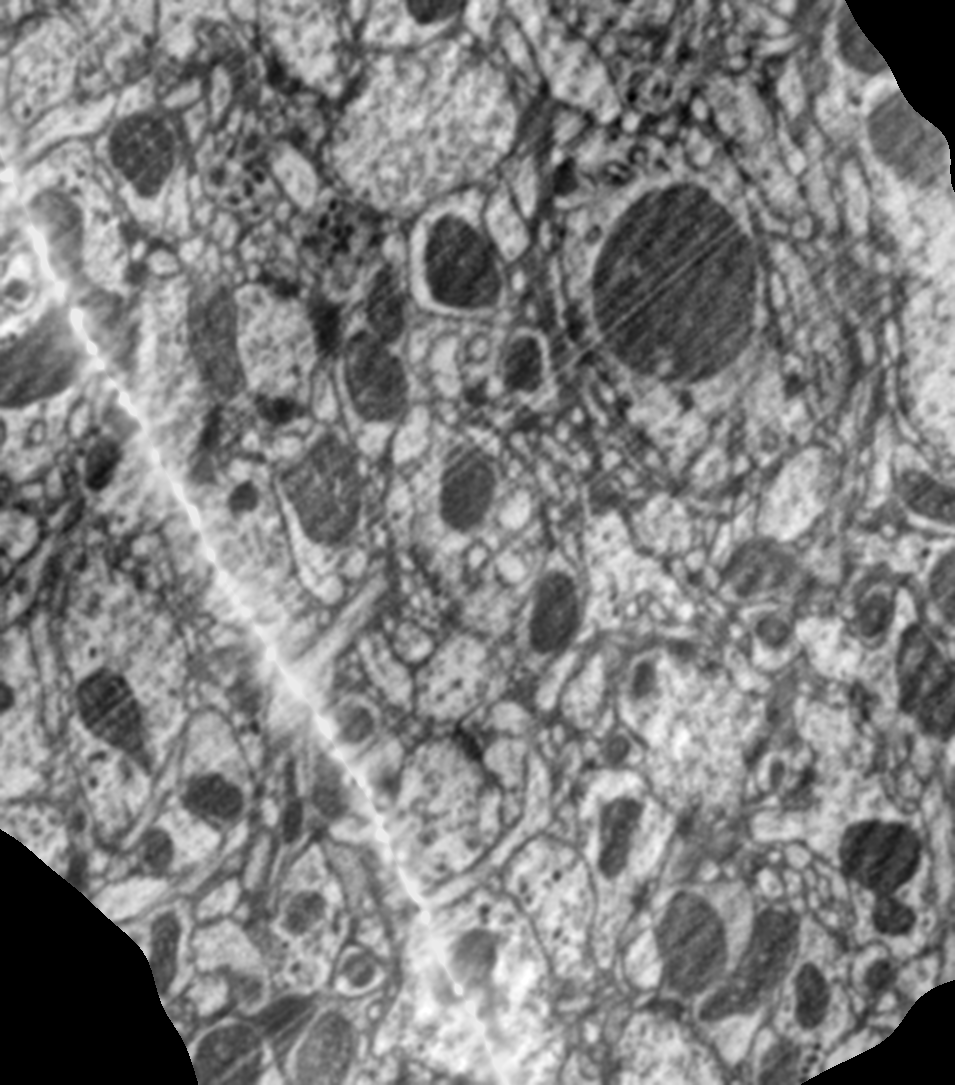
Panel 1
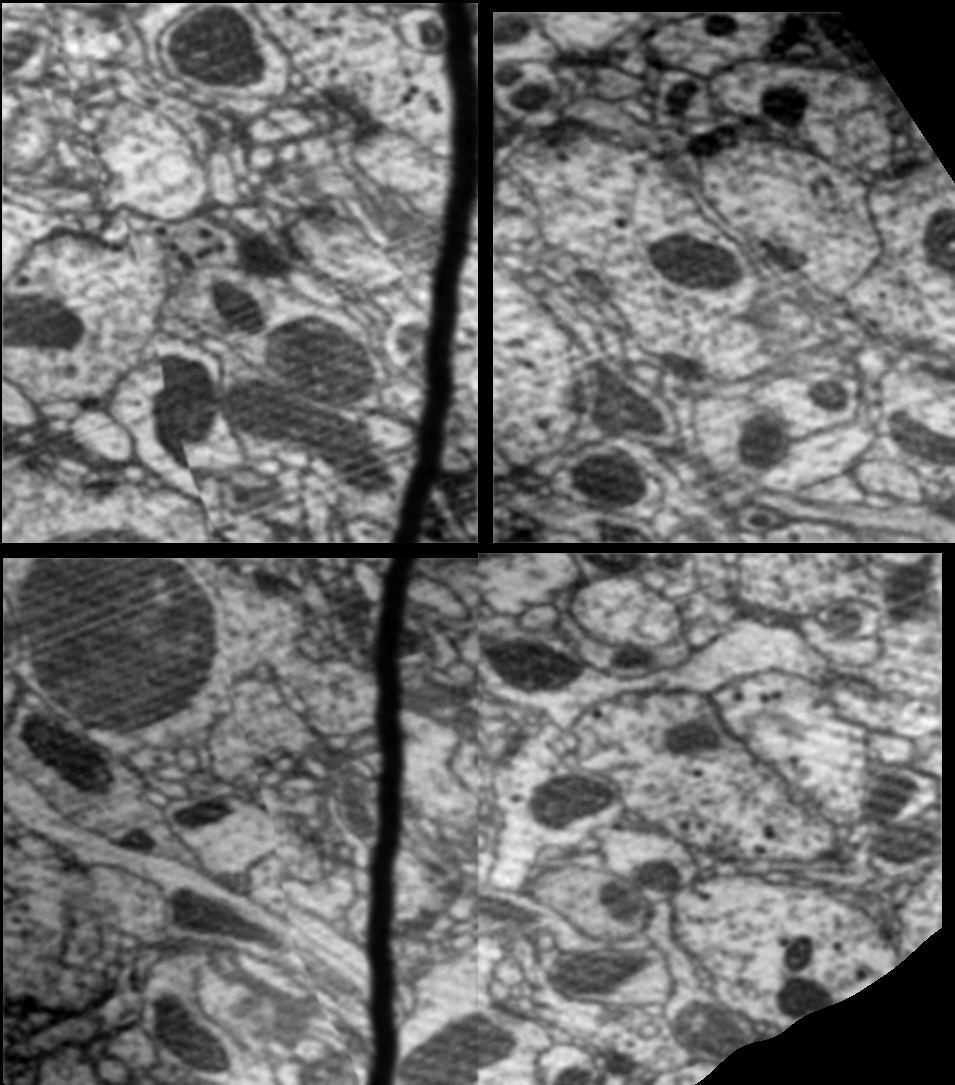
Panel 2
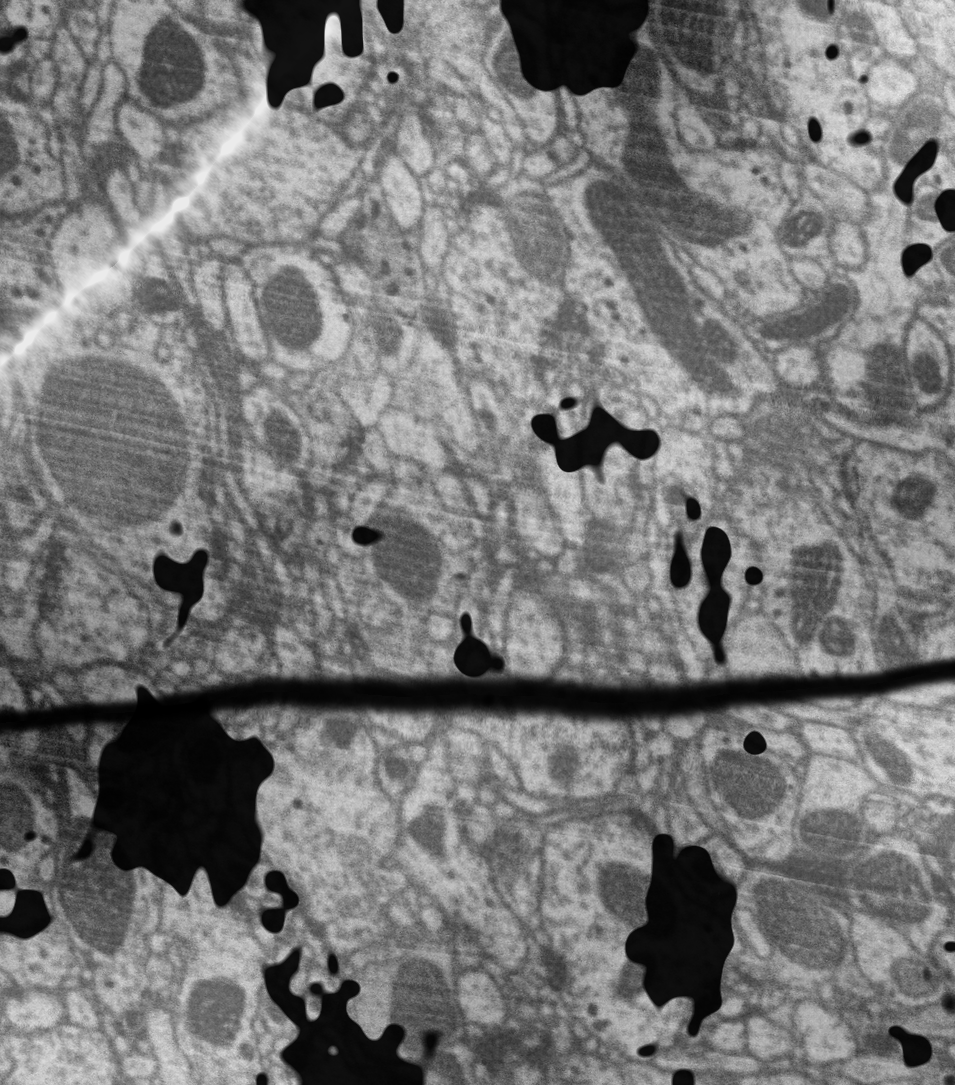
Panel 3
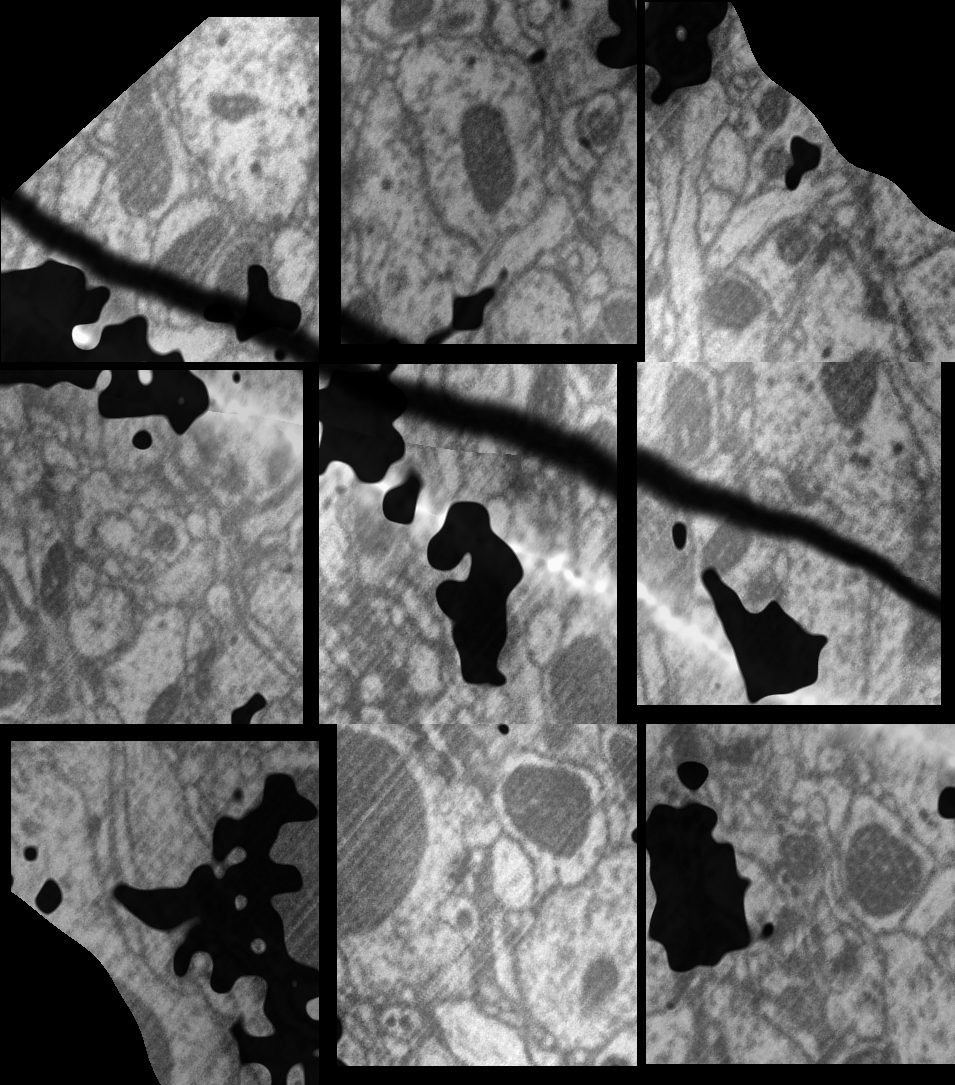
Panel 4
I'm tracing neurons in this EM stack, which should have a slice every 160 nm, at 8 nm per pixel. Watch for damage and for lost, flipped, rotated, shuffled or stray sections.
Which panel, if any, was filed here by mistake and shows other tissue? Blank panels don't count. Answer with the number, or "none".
none

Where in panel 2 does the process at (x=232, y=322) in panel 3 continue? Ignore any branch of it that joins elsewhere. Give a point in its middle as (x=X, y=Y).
(x=96, y=431)

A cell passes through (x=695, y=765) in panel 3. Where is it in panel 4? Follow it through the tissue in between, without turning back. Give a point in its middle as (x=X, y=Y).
(x=617, y=256)

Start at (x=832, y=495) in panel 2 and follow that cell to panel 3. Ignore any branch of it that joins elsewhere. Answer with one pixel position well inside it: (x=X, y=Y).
(x=826, y=740)

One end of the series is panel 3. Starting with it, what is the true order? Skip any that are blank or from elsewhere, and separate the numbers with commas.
3, 1, 4, 2

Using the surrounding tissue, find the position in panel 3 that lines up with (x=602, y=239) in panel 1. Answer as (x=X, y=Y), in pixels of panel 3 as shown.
(x=155, y=366)

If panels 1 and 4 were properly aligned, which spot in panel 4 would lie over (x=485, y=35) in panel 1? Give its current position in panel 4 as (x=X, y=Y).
(x=565, y=1052)

